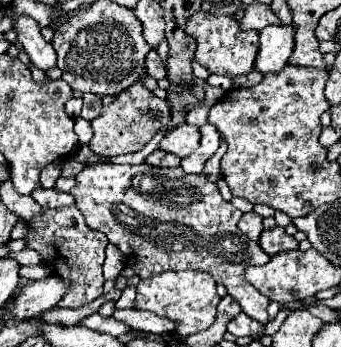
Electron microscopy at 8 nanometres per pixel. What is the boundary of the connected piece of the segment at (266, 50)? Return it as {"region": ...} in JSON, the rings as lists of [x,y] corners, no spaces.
{"region":[[[267,26],[259,36],[261,46],[255,58],[255,70],[263,76],[281,72],[293,52],[293,26]]]}

